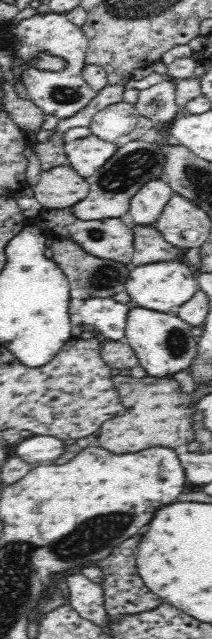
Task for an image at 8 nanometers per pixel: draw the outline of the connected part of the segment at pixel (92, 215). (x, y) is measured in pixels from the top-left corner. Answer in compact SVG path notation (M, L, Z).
M135 140L120 147L102 167L86 178L90 193L86 199L70 207L70 213L82 221L98 221L122 217L130 211L131 199L149 179L161 176L165 166L165 155L160 151L159 141L153 143Z

